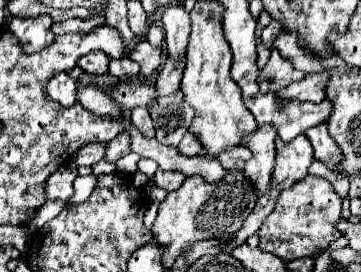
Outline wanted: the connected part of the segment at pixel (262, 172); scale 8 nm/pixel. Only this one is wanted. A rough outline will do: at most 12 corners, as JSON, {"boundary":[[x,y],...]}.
{"boundary":[[260,126],[244,138],[252,150],[244,174],[266,194],[276,162],[276,130]]}

